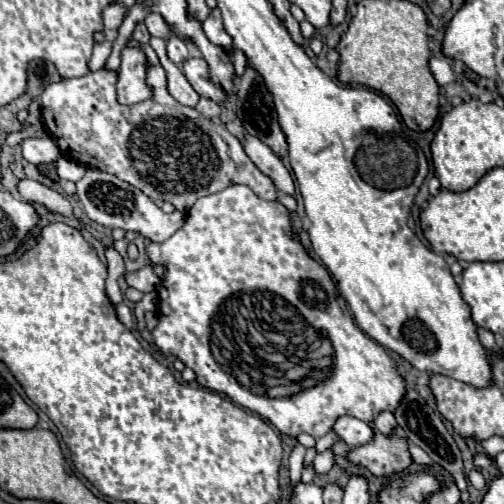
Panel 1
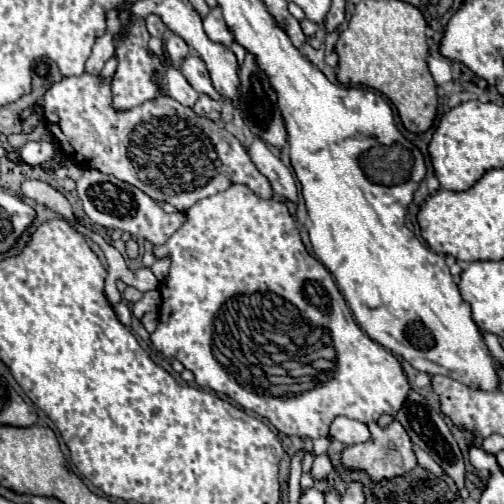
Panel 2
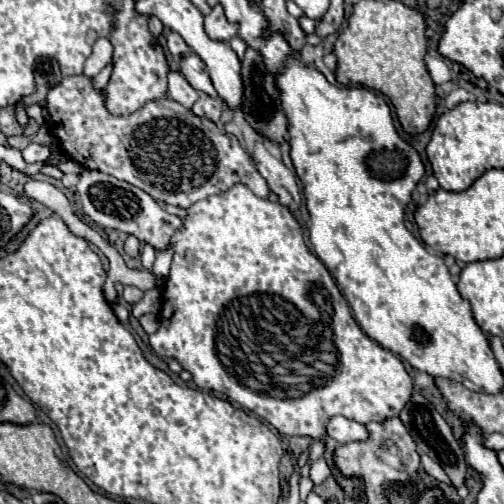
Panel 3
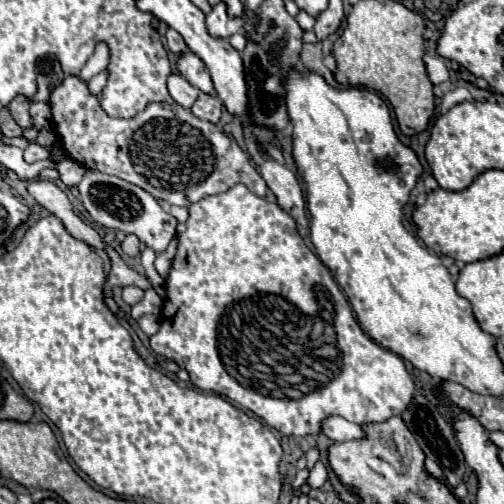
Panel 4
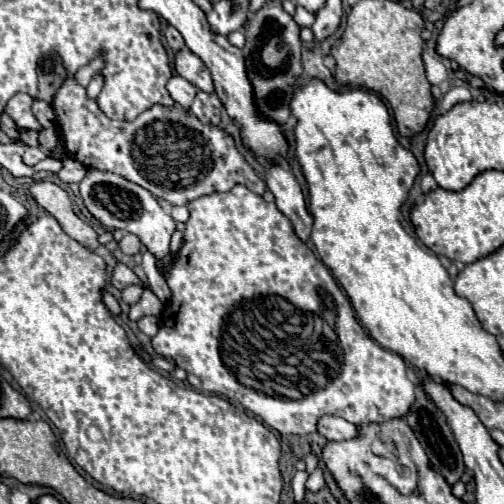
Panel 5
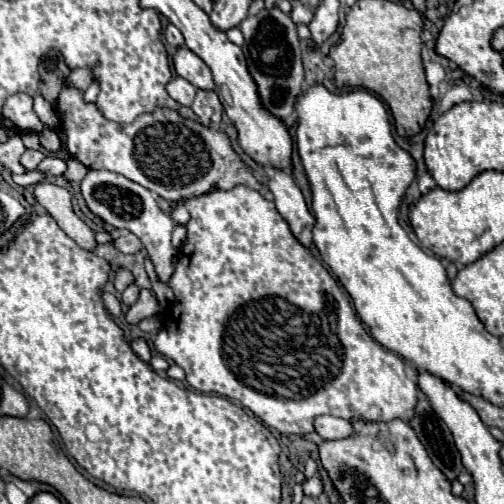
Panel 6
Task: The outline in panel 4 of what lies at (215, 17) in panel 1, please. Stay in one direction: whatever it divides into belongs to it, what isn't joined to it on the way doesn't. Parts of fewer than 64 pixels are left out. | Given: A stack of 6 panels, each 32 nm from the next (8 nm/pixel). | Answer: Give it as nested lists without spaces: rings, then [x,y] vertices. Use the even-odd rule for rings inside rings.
[[[218,2],[212,8],[212,12],[206,16],[206,26],[212,36],[228,38],[228,36],[240,32],[240,24],[244,24],[244,20],[232,20],[226,10],[228,8],[224,8],[224,2]]]

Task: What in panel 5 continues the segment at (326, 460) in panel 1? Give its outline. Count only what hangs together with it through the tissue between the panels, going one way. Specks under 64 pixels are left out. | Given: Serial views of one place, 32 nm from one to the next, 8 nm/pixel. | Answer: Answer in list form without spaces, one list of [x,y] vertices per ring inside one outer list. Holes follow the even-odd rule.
[[[316,468],[316,470],[310,474],[308,482],[306,482],[306,492],[320,492],[322,488],[324,488],[324,476],[322,476],[322,470]]]

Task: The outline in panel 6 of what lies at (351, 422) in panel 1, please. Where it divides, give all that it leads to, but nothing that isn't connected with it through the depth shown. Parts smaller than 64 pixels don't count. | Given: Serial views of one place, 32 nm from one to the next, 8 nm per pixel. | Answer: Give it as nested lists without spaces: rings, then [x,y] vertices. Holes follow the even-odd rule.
[[[318,416],[314,420],[314,432],[318,432],[324,440],[340,440],[352,434],[352,424],[336,416]]]

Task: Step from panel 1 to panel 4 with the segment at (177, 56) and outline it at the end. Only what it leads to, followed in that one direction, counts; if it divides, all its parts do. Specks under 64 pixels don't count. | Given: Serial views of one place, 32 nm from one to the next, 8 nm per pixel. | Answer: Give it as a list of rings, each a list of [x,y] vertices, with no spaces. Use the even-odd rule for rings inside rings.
[[[172,28],[166,30],[166,44],[168,44],[168,48],[170,48],[174,54],[180,54],[180,52],[188,50],[184,38],[182,38],[176,30],[172,30]]]

